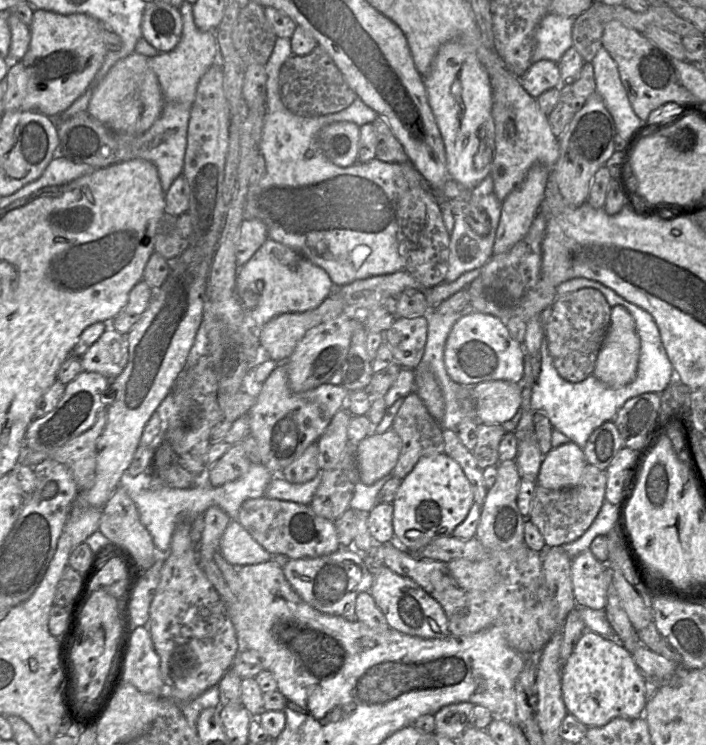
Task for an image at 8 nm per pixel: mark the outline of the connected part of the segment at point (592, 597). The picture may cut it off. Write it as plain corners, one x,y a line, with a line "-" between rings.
587,549
572,558
571,576
577,606
605,608
607,590
612,583
612,572
606,563
599,562

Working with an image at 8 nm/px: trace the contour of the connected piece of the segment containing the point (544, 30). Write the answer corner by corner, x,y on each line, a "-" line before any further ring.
550,12
543,17
534,34
532,63
539,60
560,61
563,54
573,46
574,19

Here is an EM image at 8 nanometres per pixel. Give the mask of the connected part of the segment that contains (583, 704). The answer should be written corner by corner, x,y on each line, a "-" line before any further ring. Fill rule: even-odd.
586,630
561,668
562,700
568,713
579,722
588,728
602,727
615,718
644,716
645,681
622,643

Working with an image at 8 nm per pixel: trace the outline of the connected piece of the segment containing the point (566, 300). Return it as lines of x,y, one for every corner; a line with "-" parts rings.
582,288
557,295
546,325
548,351
558,374
577,383
593,374
596,359
610,324
612,307
604,295
594,288

